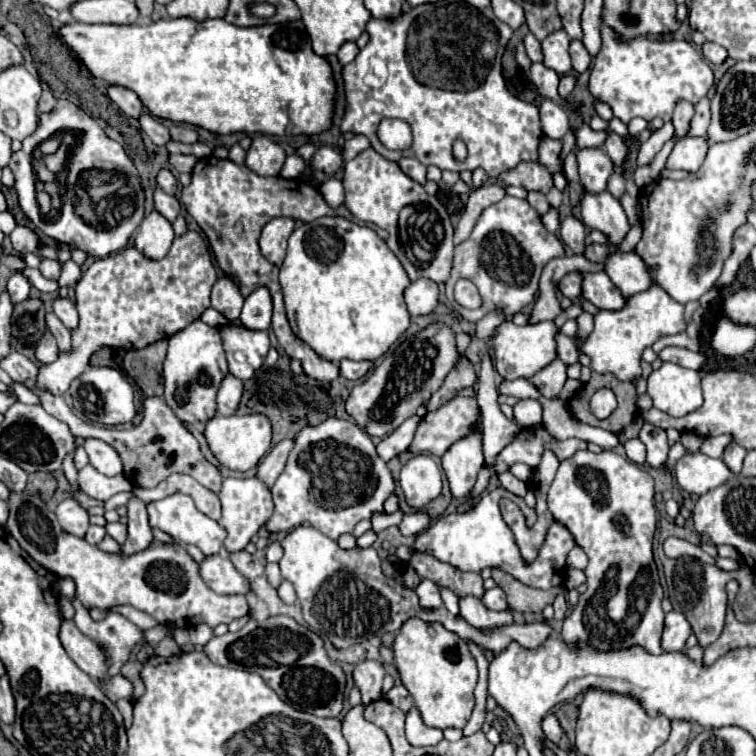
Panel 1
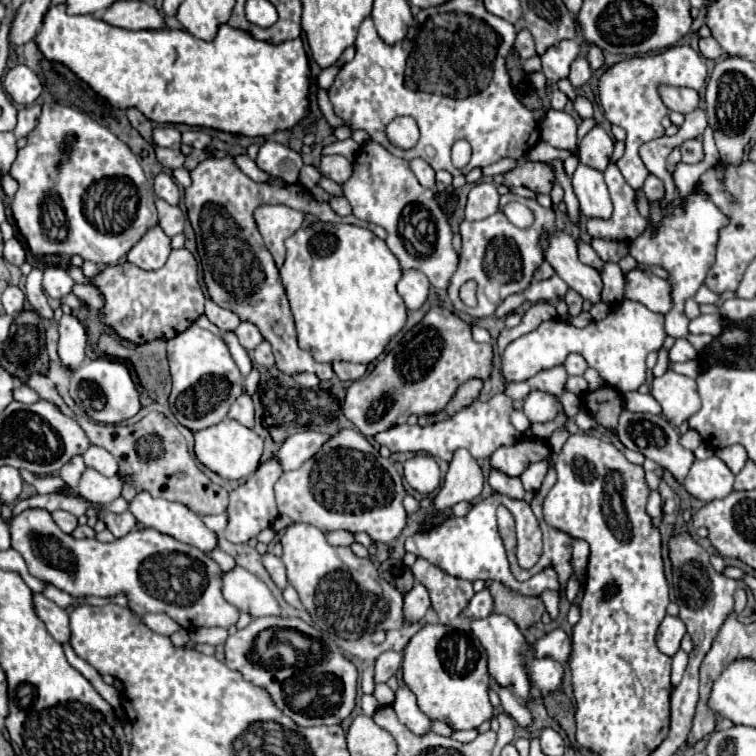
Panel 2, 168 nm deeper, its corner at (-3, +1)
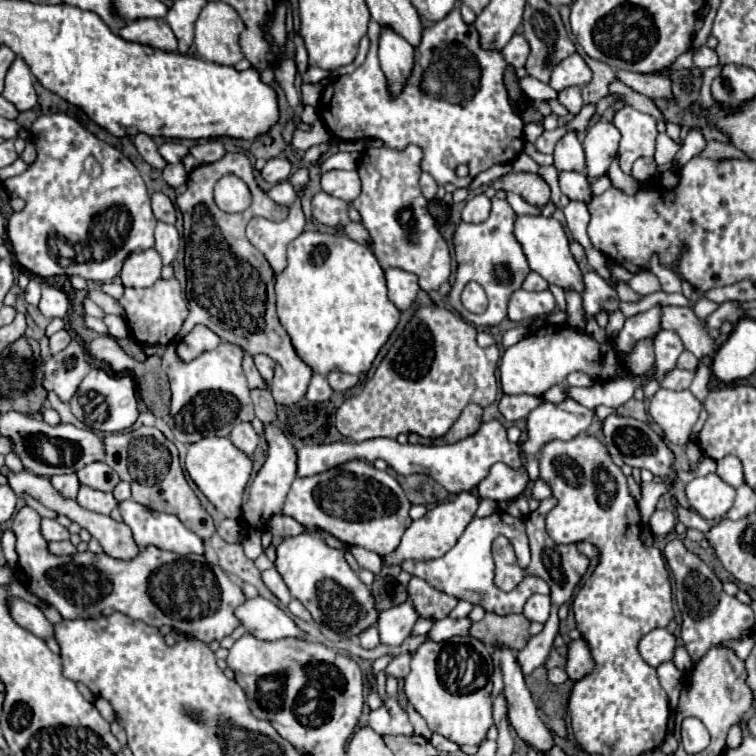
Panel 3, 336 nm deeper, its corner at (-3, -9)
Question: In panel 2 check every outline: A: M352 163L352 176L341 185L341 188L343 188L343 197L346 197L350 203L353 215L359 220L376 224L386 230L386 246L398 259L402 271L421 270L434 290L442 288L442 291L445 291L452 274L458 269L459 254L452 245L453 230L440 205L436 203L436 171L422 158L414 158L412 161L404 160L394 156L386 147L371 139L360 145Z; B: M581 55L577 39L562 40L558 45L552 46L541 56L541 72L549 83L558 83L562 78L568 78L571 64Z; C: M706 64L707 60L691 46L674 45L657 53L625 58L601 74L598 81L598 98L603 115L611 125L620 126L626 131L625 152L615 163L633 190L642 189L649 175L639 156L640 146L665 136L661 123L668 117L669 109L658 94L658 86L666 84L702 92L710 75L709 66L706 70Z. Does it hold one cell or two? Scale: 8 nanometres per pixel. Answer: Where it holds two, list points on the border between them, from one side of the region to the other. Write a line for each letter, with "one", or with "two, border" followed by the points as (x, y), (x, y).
A: two, border (410, 161), (410, 169), (417, 181), (434, 191)
B: one
C: one

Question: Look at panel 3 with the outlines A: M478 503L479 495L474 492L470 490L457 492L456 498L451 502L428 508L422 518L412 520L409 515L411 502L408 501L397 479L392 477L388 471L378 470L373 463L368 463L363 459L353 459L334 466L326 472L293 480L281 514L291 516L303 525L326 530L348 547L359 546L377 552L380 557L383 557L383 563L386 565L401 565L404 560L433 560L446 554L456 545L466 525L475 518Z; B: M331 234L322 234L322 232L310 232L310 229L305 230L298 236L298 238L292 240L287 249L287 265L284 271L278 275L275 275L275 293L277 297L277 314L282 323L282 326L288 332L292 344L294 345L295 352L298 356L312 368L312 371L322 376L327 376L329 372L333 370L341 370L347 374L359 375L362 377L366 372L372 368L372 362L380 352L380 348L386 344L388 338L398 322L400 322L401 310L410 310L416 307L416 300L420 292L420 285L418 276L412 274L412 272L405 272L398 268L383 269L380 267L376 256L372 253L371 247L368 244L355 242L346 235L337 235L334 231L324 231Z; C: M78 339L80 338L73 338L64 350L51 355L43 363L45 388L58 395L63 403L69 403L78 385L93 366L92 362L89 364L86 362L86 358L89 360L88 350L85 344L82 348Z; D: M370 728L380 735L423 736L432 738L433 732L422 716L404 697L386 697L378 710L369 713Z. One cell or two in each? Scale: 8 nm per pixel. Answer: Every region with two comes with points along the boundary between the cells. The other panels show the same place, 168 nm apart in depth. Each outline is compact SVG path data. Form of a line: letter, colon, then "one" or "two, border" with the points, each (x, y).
A: two, border (413, 520), (401, 535), (397, 546), (382, 556)
B: two, border (385, 269), (384, 277), (387, 297), (400, 311)
C: one
D: two, border (400, 698), (401, 707), (407, 713), (415, 734)

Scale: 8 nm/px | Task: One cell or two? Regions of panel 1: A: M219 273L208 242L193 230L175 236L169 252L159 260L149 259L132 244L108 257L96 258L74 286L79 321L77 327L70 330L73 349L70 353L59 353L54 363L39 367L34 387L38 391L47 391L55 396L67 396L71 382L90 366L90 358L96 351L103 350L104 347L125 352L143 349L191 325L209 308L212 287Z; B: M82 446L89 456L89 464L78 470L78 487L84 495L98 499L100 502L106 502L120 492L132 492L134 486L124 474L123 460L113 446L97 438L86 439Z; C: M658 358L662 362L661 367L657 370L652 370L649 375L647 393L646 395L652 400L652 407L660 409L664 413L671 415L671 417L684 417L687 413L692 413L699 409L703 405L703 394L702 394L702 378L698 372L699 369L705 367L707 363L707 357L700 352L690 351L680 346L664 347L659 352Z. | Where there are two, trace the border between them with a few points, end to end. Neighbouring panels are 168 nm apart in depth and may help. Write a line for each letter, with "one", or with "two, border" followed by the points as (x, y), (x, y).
A: one
B: two, border (89, 464), (107, 475), (123, 474)
C: two, border (662, 362), (677, 362), (682, 366), (697, 370)

